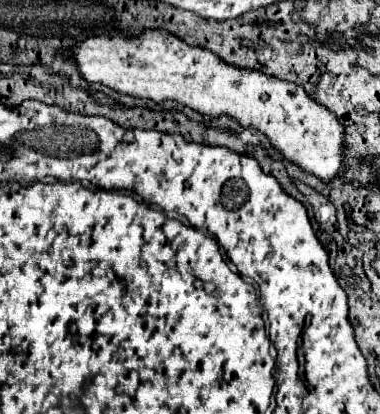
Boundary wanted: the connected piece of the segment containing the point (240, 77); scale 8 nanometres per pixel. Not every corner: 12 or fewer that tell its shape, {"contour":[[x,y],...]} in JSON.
{"contour":[[169,31],[57,55],[89,85],[261,131],[331,183],[343,123],[303,87]]}

